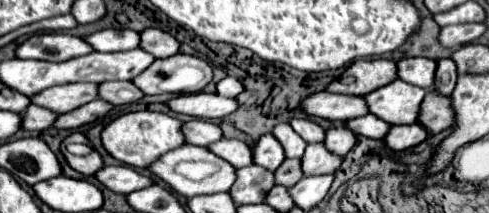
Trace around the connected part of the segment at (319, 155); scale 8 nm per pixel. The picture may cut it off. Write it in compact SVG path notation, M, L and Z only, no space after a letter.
M315 143L307 145L301 161L303 161L303 173L309 177L337 171L343 163L343 157L335 157L335 153L329 153L329 149L323 143Z

